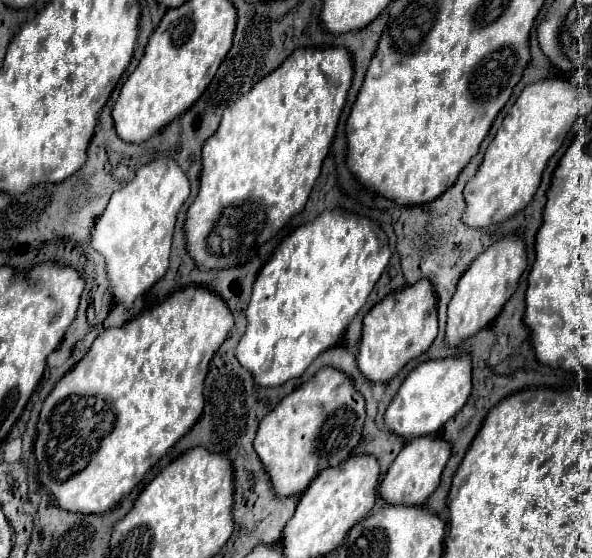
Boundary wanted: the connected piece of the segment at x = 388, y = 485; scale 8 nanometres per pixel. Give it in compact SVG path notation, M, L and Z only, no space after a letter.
M417 437L411 439L397 459L391 463L387 475L379 483L379 495L387 505L423 505L427 497L437 489L443 467L449 459L449 443L441 437Z

